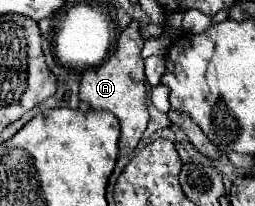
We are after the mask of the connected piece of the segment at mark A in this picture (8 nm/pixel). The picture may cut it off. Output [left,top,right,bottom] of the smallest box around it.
[79,20,149,154]

